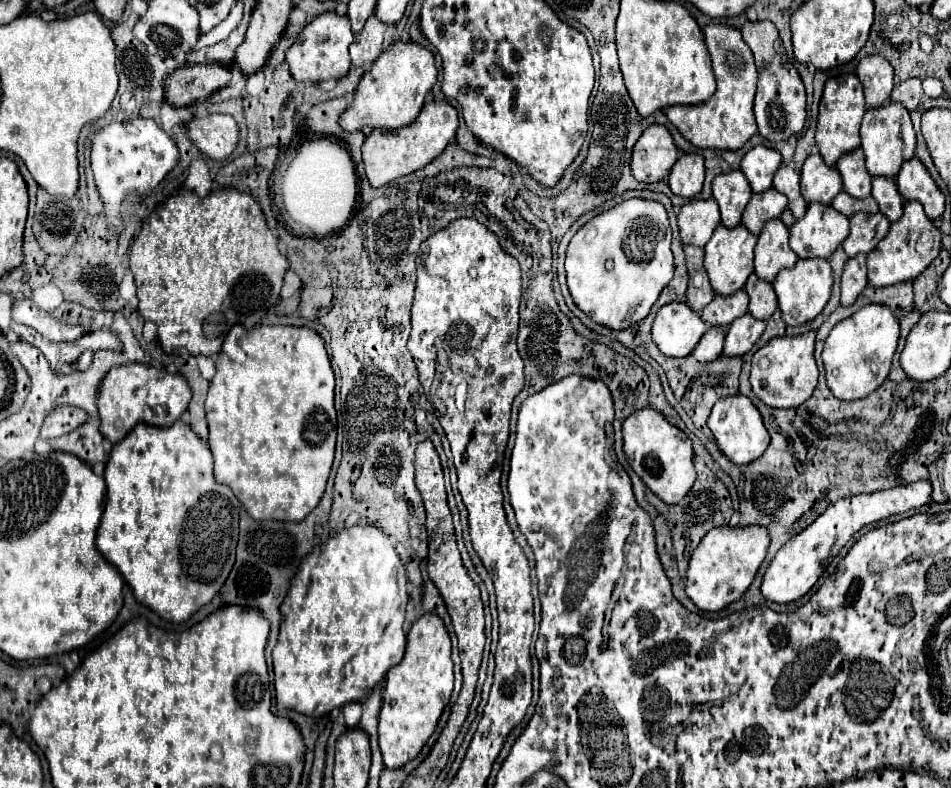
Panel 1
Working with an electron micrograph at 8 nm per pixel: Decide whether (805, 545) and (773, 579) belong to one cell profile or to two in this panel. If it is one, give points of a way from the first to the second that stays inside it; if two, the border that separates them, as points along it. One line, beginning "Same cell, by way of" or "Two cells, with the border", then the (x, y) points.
Same cell, by way of (778, 579)

